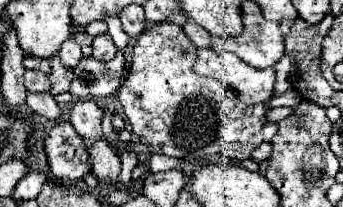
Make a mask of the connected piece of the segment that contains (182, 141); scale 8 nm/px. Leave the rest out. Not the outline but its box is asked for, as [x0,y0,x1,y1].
[119,23,269,159]

